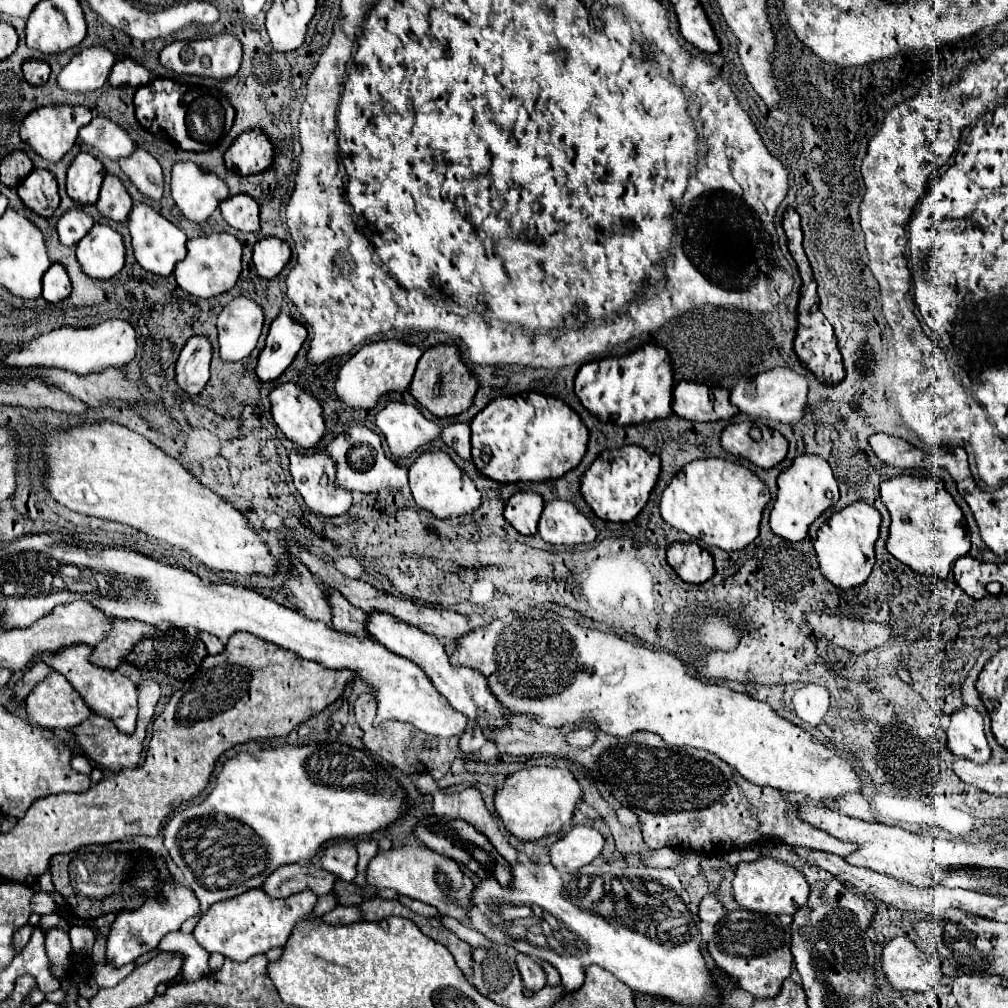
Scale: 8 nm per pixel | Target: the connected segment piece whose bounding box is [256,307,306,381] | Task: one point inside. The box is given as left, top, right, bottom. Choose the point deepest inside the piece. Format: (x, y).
(286, 336)

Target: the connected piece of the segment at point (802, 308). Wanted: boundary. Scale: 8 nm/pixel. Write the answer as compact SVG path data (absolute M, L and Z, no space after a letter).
M786 209L784 219L782 219L786 237L788 237L788 249L798 265L800 277L802 277L802 289L800 289L800 301L798 301L798 331L796 331L796 339L794 339L794 351L798 355L798 359L822 381L822 383L840 383L844 379L844 365L842 365L842 355L836 347L836 337L834 337L834 329L830 325L830 321L820 313L818 309L818 295L816 295L816 281L812 277L812 269L810 263L804 255L802 249L802 231L800 231L800 217L794 209Z

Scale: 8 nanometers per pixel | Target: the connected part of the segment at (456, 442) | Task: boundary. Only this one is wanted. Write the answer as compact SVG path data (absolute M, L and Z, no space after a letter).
M450 423L442 429L442 441L454 449L462 459L470 459L470 425L468 423Z

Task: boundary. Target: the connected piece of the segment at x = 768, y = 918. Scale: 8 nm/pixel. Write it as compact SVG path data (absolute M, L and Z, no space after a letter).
M738 909L720 919L714 937L708 941L708 953L722 971L736 979L740 989L766 999L776 997L784 979L792 973L790 941L790 929L784 927L776 915Z

